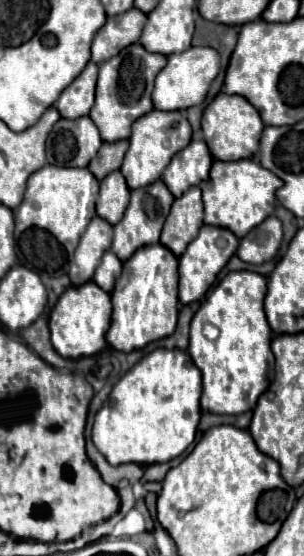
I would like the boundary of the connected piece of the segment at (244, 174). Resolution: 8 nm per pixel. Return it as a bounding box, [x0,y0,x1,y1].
[199,159,283,239]

